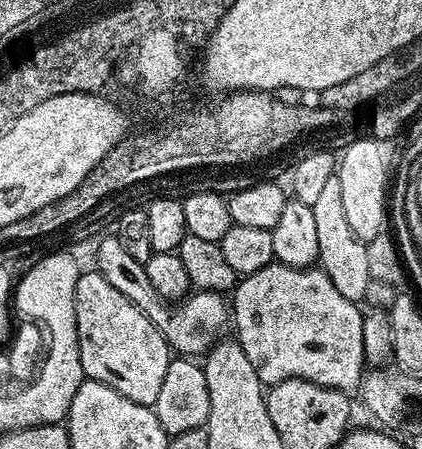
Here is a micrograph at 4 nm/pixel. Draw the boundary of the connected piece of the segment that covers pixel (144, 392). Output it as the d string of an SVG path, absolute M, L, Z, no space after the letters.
M96 271L82 272L75 283L75 315L79 359L86 378L107 383L107 387L131 399L131 403L153 406L159 399L163 375L167 375L171 360L169 344L155 323L151 323L151 319L127 299L127 295L115 291L105 276Z

